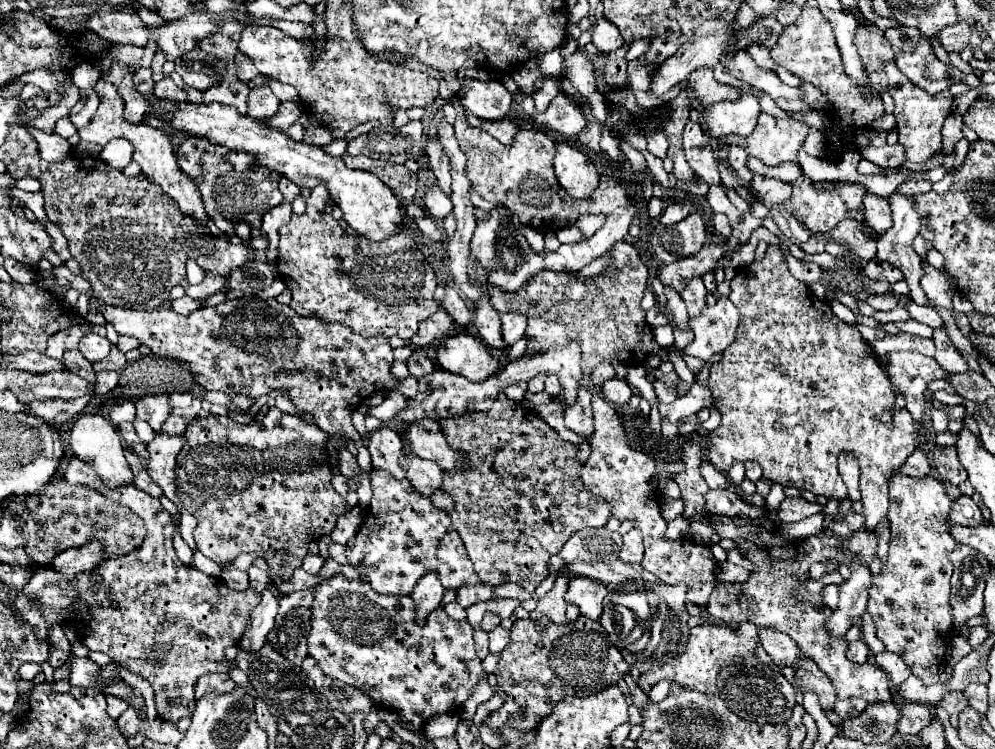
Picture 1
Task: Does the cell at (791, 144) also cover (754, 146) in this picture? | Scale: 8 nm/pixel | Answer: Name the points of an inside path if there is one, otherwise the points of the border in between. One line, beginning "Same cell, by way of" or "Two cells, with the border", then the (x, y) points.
Same cell, by way of (773, 150)

